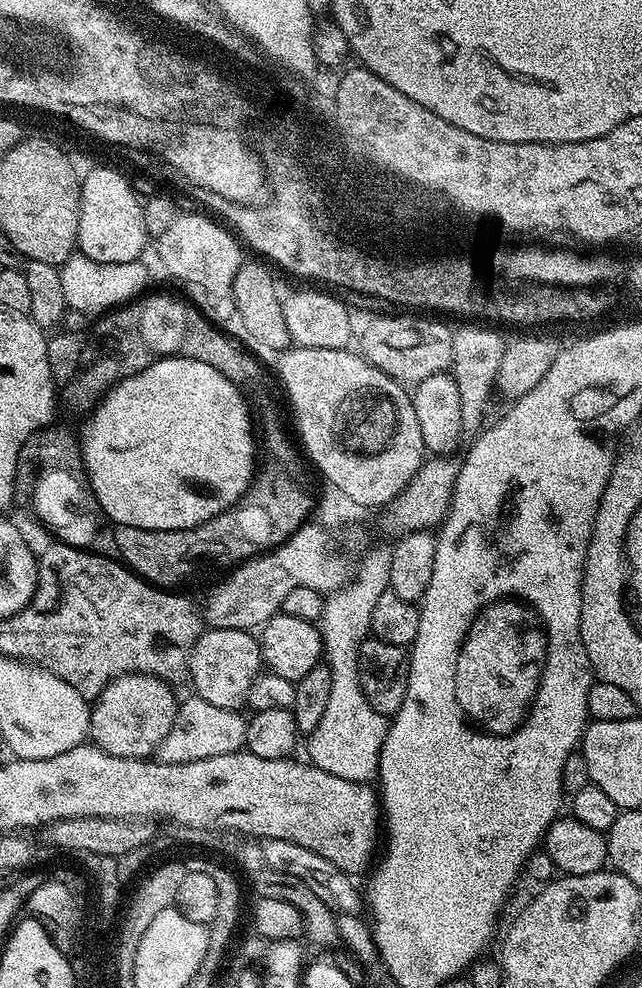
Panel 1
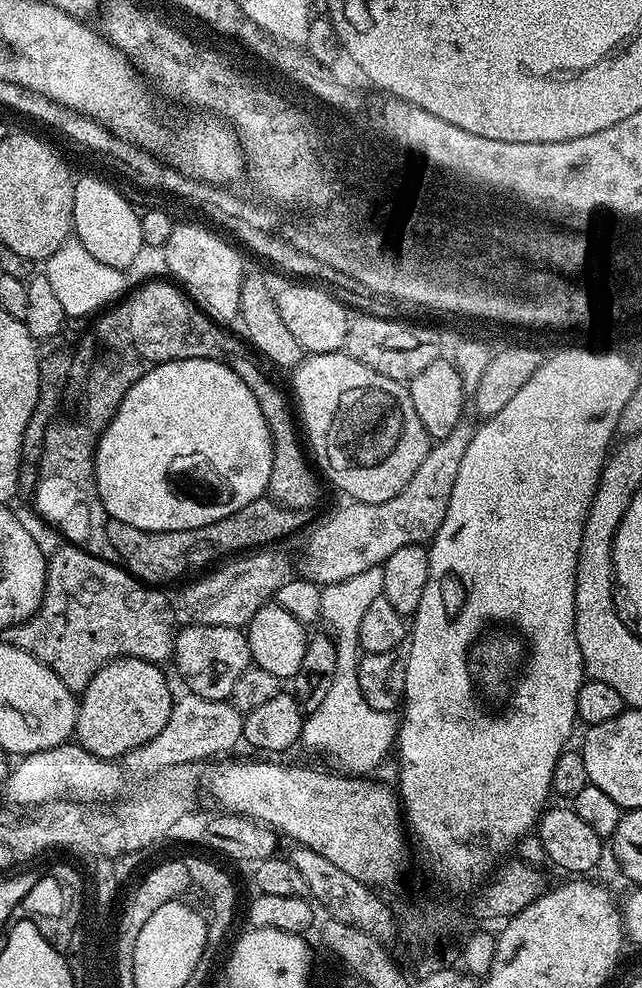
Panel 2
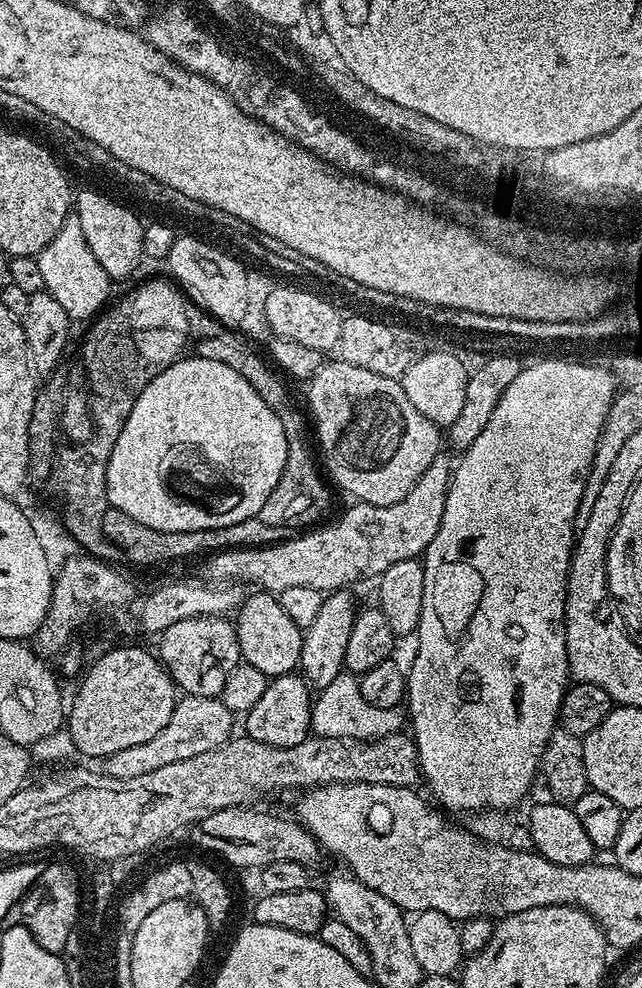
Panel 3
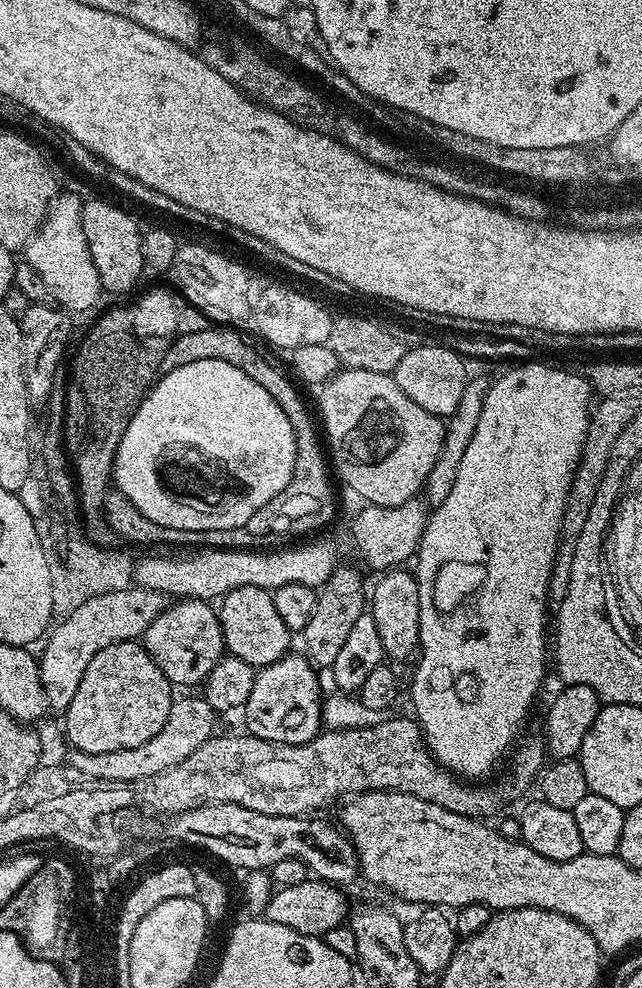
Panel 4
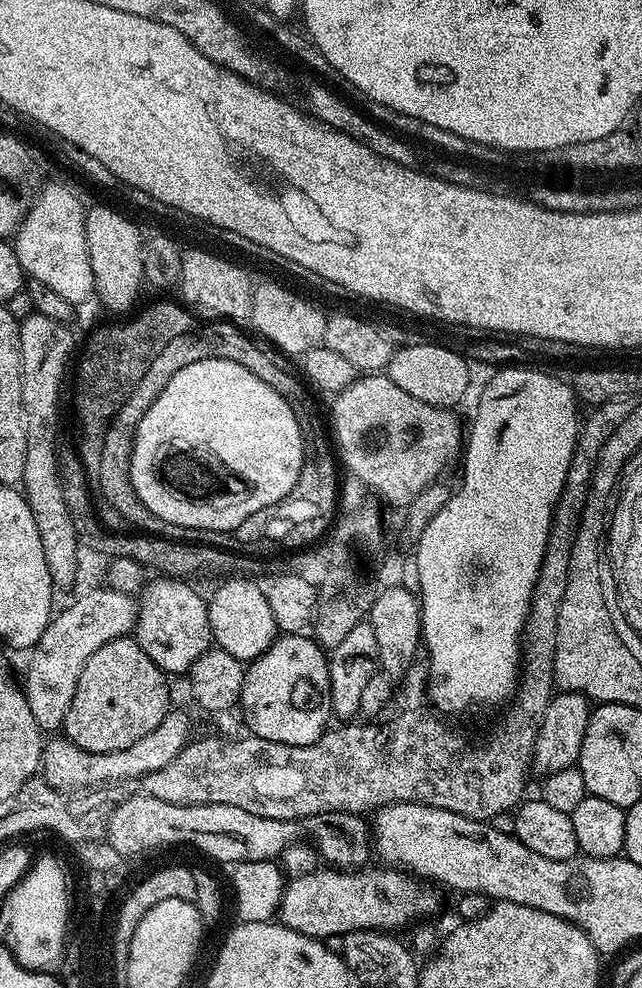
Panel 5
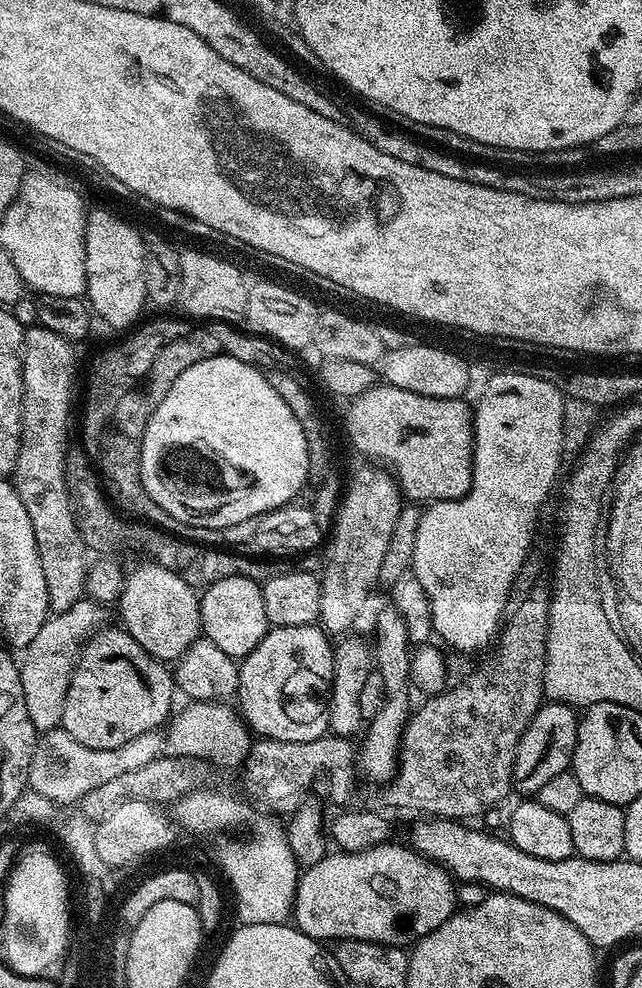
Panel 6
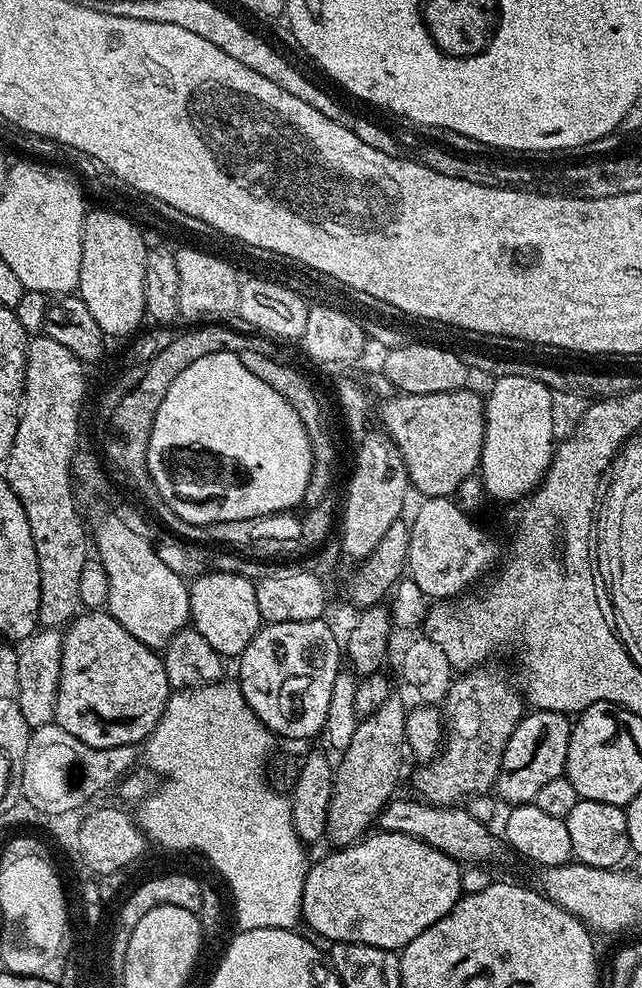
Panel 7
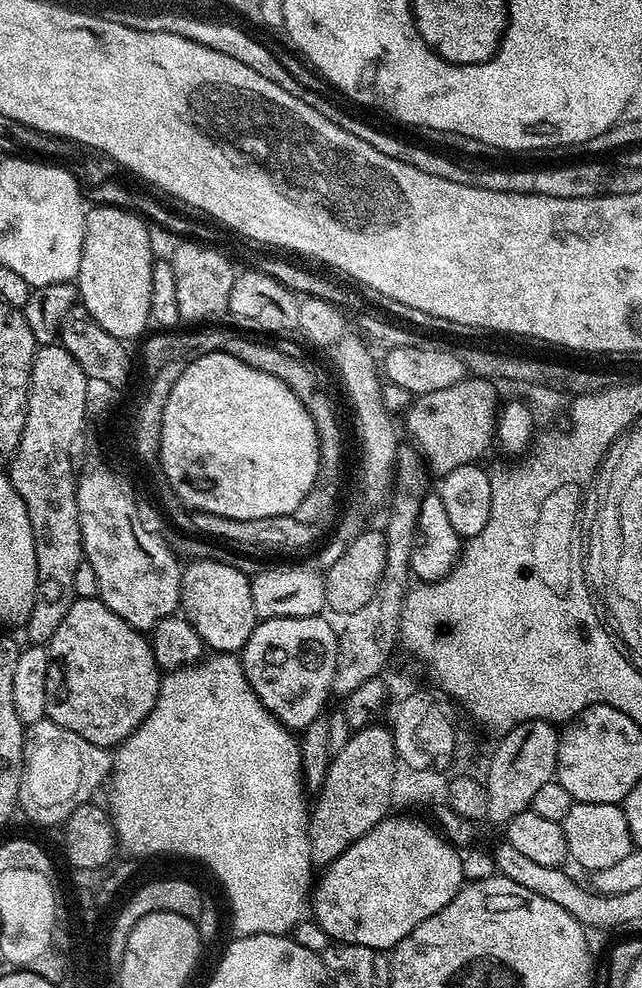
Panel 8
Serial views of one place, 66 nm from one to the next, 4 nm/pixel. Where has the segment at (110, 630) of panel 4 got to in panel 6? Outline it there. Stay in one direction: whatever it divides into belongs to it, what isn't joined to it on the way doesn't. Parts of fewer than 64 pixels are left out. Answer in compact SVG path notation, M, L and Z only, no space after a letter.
M85 598L74 602L70 610L49 615L42 630L38 630L34 642L23 649L19 661L22 694L26 698L26 714L30 714L30 722L34 722L37 733L43 734L52 728L61 727L60 719L66 706L72 671L76 669L84 641L105 623L104 612L105 609L94 600Z

